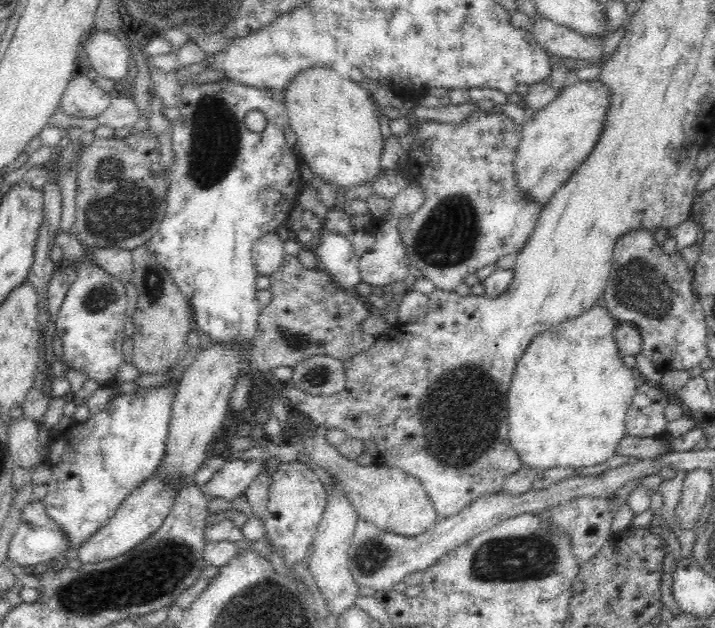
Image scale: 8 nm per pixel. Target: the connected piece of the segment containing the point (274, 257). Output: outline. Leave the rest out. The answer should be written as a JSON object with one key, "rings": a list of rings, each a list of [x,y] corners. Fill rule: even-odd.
{"rings":[[[275,231],[253,244],[251,259],[256,272],[266,276],[280,270],[285,255],[284,243]]]}

